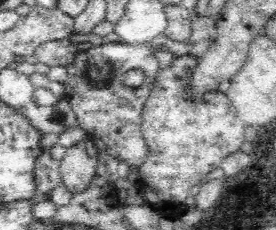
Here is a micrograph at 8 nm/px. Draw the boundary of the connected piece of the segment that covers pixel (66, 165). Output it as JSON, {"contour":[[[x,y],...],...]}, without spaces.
{"contour":[[[85,138],[67,148],[60,162],[61,182],[71,194],[85,190],[97,175],[97,154],[100,150],[91,139]]]}

